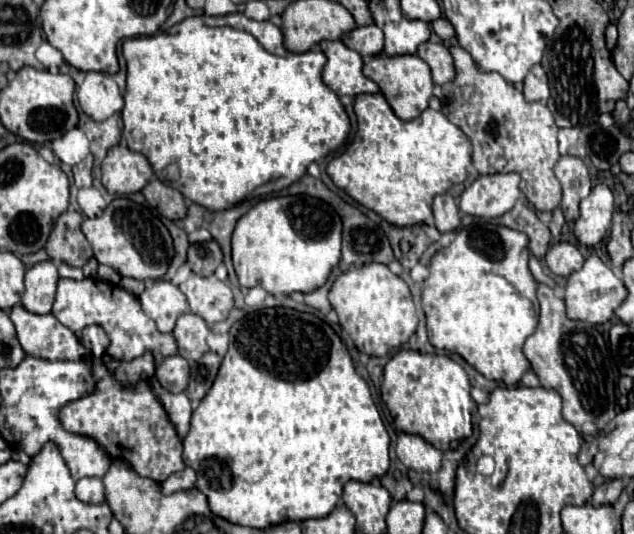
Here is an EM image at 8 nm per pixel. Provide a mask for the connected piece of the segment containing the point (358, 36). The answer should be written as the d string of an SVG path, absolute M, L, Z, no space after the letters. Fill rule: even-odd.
M377 24L357 26L349 34L341 38L349 48L359 52L361 56L373 56L383 50L383 30Z

